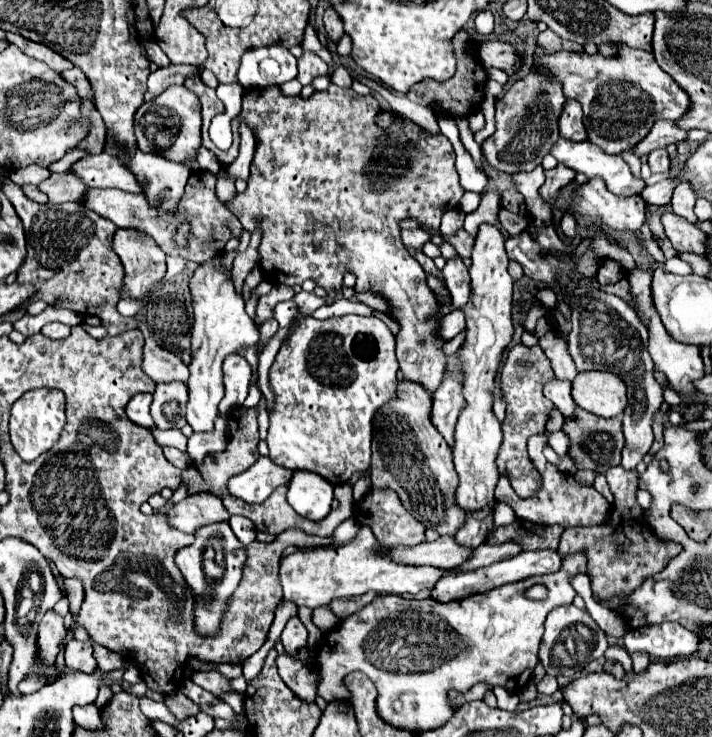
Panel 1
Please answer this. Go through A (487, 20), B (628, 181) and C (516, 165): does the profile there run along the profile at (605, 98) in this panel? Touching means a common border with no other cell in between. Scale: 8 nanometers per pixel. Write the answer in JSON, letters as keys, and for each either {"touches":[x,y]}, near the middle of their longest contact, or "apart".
{"A":"apart","B":{"touches":[601,148]},"C":{"touches":[552,80]}}

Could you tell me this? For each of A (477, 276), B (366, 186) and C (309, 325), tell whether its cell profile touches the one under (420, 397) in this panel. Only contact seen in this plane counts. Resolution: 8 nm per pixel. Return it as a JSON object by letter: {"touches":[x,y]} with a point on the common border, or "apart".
{"A":{"touches":[457,484]},"B":{"touches":[420,384]},"C":{"touches":[372,423]}}

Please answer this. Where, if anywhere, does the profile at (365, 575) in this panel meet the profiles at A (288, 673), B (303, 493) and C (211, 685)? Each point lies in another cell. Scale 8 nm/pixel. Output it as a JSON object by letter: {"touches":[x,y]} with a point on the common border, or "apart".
{"A":"apart","B":"apart","C":"apart"}

